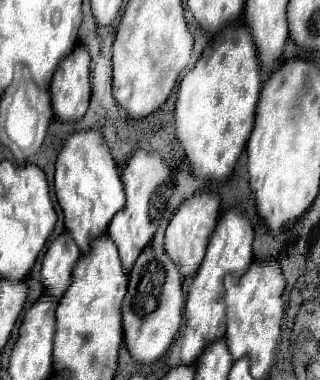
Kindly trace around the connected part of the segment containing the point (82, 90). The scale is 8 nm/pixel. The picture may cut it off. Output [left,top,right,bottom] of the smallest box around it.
[52,45,90,121]

